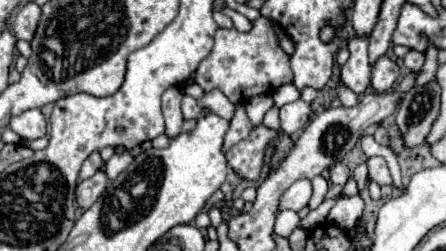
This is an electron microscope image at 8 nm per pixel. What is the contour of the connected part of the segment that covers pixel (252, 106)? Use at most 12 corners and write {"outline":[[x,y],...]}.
{"outline":[[270,94],[248,100],[246,112],[254,126],[264,120],[264,114],[274,106]]}

